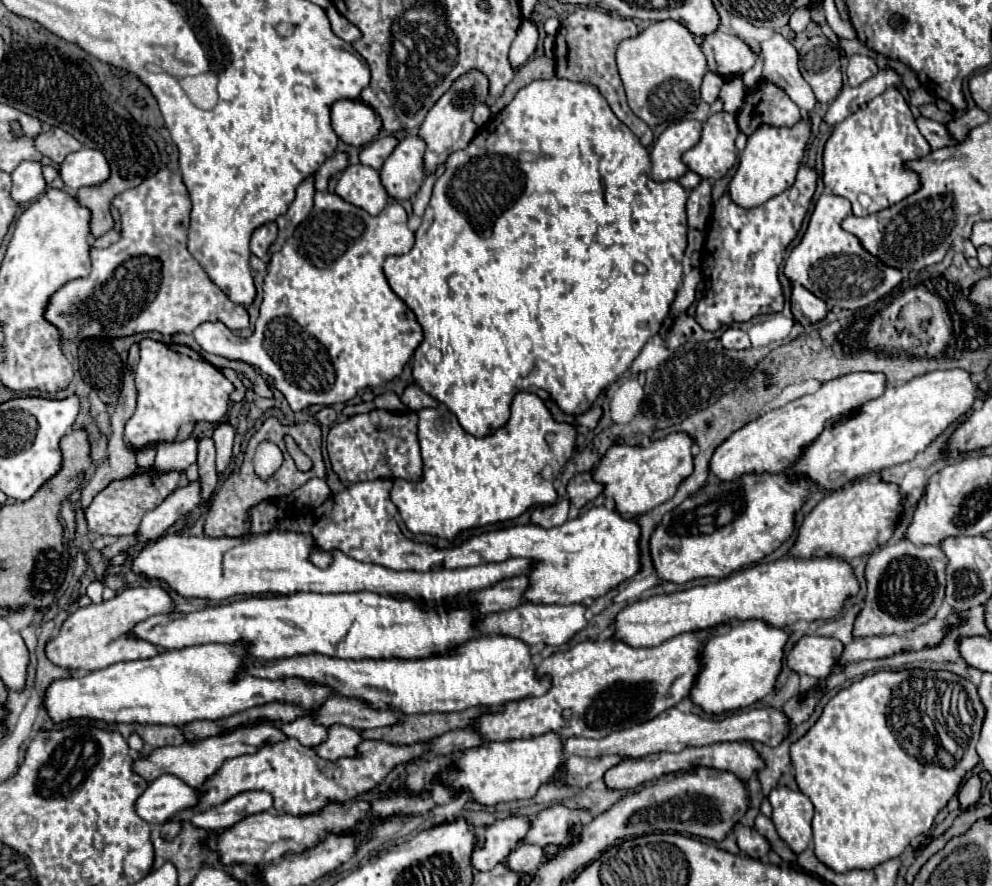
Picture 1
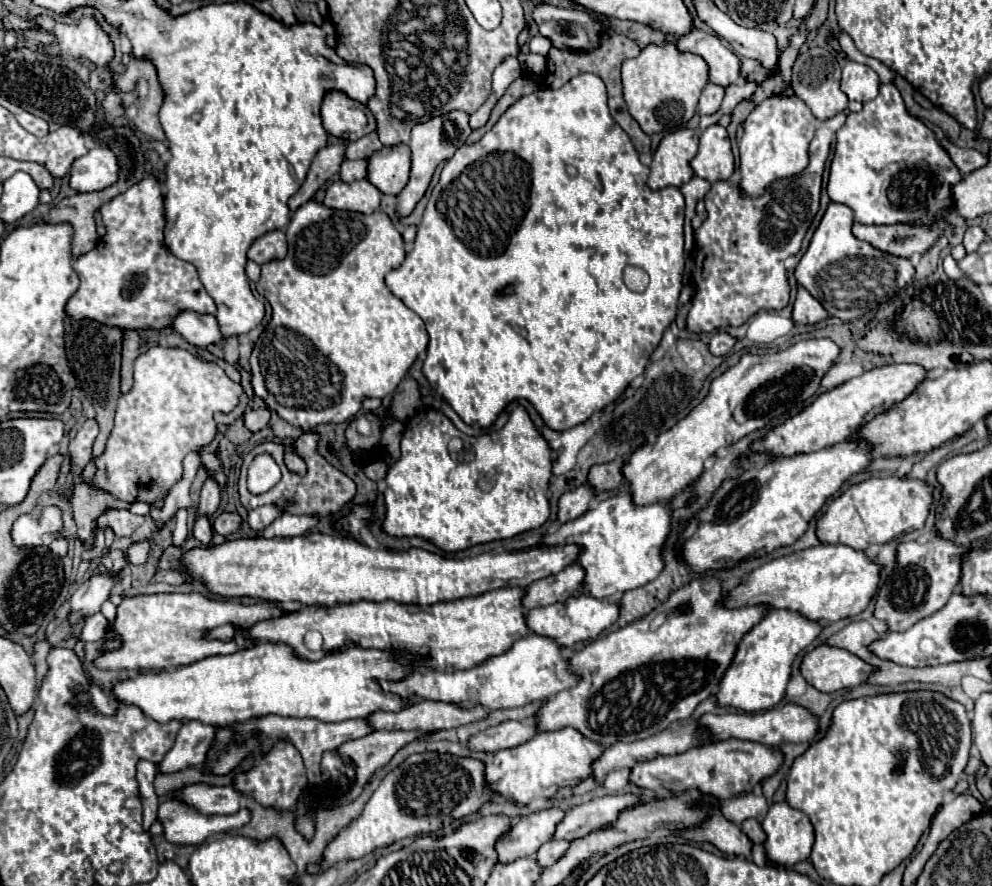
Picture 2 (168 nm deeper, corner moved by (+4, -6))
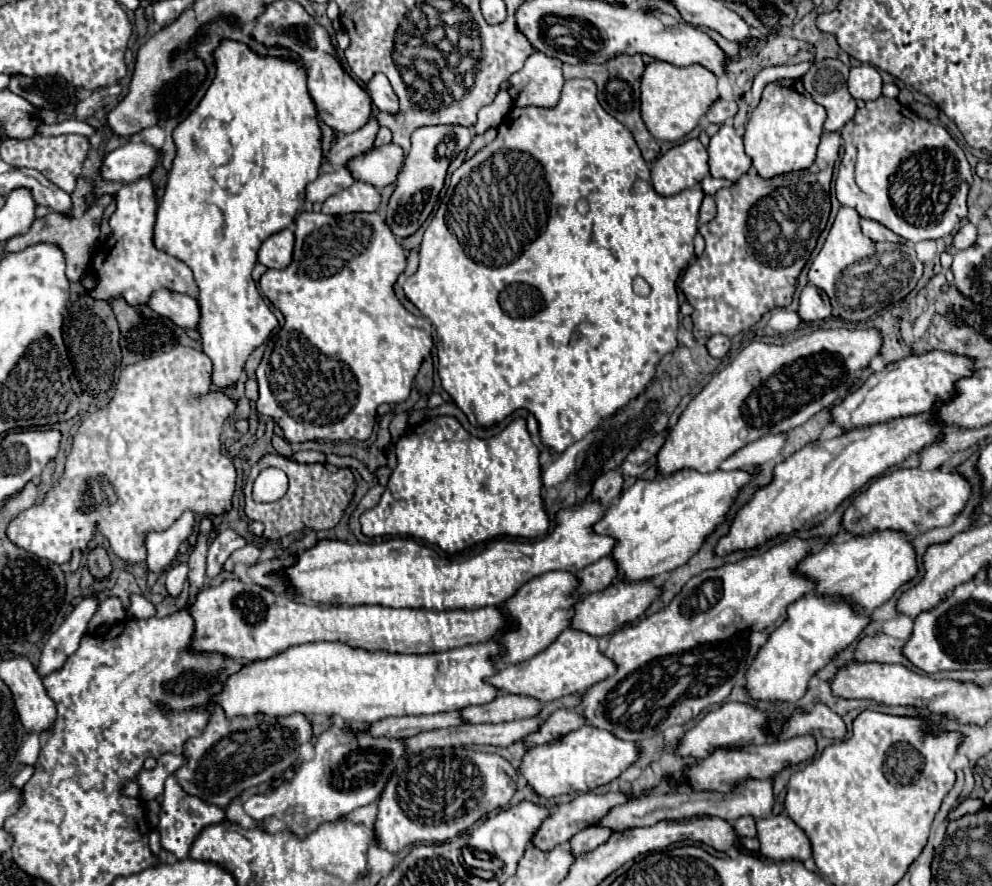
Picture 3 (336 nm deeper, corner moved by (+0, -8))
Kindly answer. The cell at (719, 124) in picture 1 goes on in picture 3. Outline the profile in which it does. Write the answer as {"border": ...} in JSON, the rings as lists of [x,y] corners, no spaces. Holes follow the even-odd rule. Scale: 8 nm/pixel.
{"border":[[[730,121],[724,123],[720,131],[710,139],[708,155],[710,155],[708,165],[712,177],[738,181],[738,177],[742,177],[752,165],[750,157],[744,153],[742,137],[736,135],[734,125]]]}

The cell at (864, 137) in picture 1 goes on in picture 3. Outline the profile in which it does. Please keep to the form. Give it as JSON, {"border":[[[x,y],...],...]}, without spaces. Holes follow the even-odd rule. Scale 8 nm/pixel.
{"border":[[[882,95],[876,101],[868,101],[864,109],[856,111],[854,119],[844,125],[842,137],[844,157],[836,177],[836,197],[842,205],[856,209],[866,219],[884,223],[912,243],[946,237],[954,231],[956,223],[964,219],[966,195],[972,183],[972,167],[966,161],[964,151],[942,125],[932,125],[930,121],[914,115],[908,107],[900,105],[898,99],[888,99]]]}

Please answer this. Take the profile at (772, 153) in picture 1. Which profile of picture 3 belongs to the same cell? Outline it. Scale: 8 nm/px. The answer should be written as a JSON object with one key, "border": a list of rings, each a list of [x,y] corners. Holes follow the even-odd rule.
{"border":[[[782,79],[768,83],[760,103],[752,111],[746,123],[744,147],[746,155],[752,157],[754,167],[760,177],[774,177],[780,173],[808,169],[816,159],[816,149],[822,135],[822,125],[826,121],[826,109],[818,105],[810,93],[806,93],[802,81]]]}

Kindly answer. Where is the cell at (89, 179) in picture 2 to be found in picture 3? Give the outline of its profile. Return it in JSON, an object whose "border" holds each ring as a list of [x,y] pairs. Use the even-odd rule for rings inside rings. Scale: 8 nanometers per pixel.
{"border":[[[128,141],[104,157],[102,177],[108,181],[130,183],[148,177],[160,161],[160,149],[144,141]]]}

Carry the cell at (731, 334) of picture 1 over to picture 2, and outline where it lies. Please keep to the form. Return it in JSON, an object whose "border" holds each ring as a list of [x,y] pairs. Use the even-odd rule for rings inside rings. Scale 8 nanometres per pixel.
{"border":[[[720,331],[720,333],[716,333],[716,335],[710,339],[710,353],[724,357],[724,355],[734,347],[734,343],[736,343],[734,337],[730,337],[728,333]]]}

